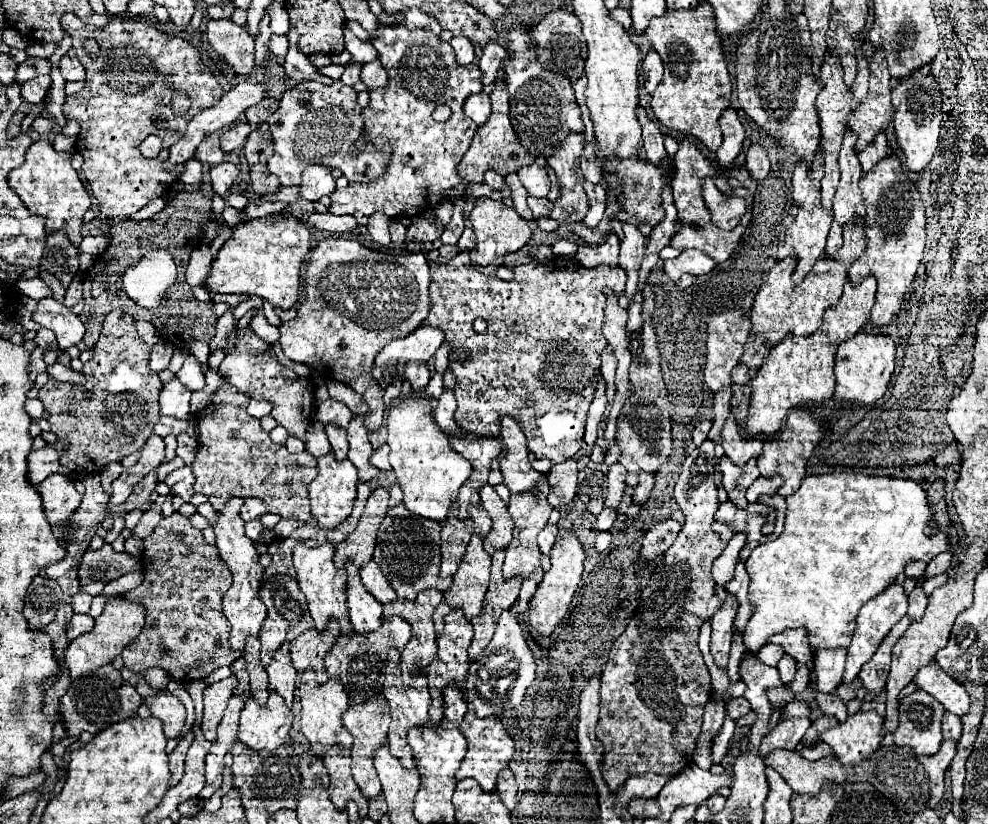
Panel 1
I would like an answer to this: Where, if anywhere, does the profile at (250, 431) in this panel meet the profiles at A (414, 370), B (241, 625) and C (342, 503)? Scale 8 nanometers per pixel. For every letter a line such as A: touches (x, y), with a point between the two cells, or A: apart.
A: apart
B: touches (228, 499)
C: touches (308, 487)

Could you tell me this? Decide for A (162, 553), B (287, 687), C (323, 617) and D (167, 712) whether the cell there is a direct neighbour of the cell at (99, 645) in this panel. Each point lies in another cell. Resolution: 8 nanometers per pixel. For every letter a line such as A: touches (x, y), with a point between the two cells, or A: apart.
A: touches (143, 624)
B: apart
C: apart
D: apart

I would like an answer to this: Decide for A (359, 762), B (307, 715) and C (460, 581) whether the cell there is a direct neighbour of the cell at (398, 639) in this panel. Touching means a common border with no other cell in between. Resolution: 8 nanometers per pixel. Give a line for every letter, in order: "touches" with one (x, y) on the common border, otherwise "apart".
A: touches (366, 701)
B: touches (343, 687)
C: apart

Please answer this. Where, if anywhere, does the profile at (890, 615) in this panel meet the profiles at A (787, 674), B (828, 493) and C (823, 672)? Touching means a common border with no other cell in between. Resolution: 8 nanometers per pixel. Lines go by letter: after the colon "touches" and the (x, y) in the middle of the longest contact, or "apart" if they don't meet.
A: apart
B: touches (863, 606)
C: touches (844, 665)

